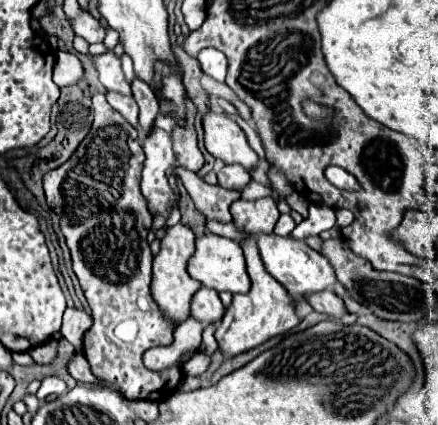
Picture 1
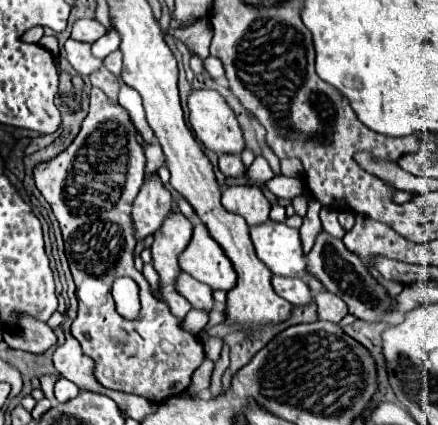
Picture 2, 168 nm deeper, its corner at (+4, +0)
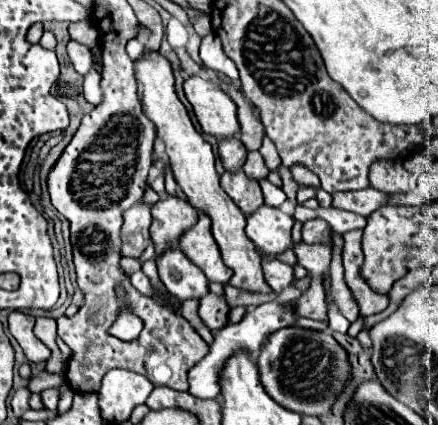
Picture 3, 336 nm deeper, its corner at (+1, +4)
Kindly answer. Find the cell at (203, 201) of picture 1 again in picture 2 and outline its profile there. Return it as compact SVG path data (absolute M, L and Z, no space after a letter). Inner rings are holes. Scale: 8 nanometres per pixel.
M256 156L254 164L248 168L248 176L254 178L254 182L268 182L274 178L274 172L270 170L270 164L266 162L266 158Z

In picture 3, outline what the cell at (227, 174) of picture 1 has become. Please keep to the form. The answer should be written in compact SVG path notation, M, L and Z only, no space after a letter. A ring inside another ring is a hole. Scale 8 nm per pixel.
M229 138L219 142L219 158L223 162L223 168L229 172L237 172L243 168L247 160L247 150L239 138Z

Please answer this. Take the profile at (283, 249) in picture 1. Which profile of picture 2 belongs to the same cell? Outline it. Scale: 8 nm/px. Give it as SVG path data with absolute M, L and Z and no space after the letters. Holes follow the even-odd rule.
M264 222L250 228L258 258L278 276L300 276L308 278L306 256L302 252L298 230L284 222Z

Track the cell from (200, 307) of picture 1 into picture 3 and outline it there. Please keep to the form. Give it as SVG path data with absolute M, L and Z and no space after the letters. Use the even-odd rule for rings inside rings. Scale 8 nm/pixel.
M179 248L167 250L163 256L155 258L155 262L161 282L177 300L201 300L209 292L209 282L205 274Z

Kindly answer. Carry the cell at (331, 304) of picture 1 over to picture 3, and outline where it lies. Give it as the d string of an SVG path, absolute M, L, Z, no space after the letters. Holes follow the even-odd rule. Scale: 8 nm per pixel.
M265 260L263 262L263 274L267 284L273 288L273 292L281 292L287 286L293 286L295 282L295 274L293 274L293 266L281 262L281 260Z

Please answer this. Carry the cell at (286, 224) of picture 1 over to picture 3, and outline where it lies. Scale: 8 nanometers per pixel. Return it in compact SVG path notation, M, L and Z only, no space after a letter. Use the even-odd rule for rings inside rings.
M261 180L259 184L261 184L261 190L263 190L263 196L265 196L265 204L267 204L267 206L279 208L279 206L287 200L285 192L283 192L279 186L271 184L269 180Z

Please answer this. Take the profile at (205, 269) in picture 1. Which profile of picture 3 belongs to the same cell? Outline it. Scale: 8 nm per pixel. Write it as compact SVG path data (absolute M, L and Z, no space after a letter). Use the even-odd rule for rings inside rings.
M199 214L199 220L195 226L191 226L179 242L181 252L203 270L209 282L221 282L227 284L233 276L231 268L227 268L221 260L221 252L217 248L217 242L211 234L211 220L207 214Z

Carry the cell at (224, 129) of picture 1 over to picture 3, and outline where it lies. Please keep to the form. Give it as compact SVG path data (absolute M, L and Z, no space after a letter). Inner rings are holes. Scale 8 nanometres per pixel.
M189 76L183 84L183 90L205 134L225 140L239 132L237 106L217 84L203 76Z

